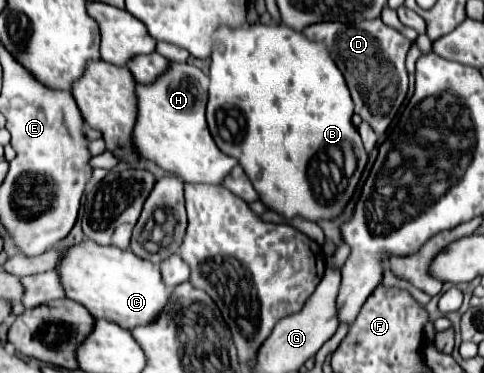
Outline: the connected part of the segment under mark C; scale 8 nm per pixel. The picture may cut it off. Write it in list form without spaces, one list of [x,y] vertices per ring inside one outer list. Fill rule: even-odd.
[[[92,240],[72,246],[64,254],[58,272],[66,288],[66,298],[84,304],[94,318],[112,320],[124,330],[154,322],[172,298],[172,290],[164,284],[160,268],[150,260],[116,246],[100,246]]]

